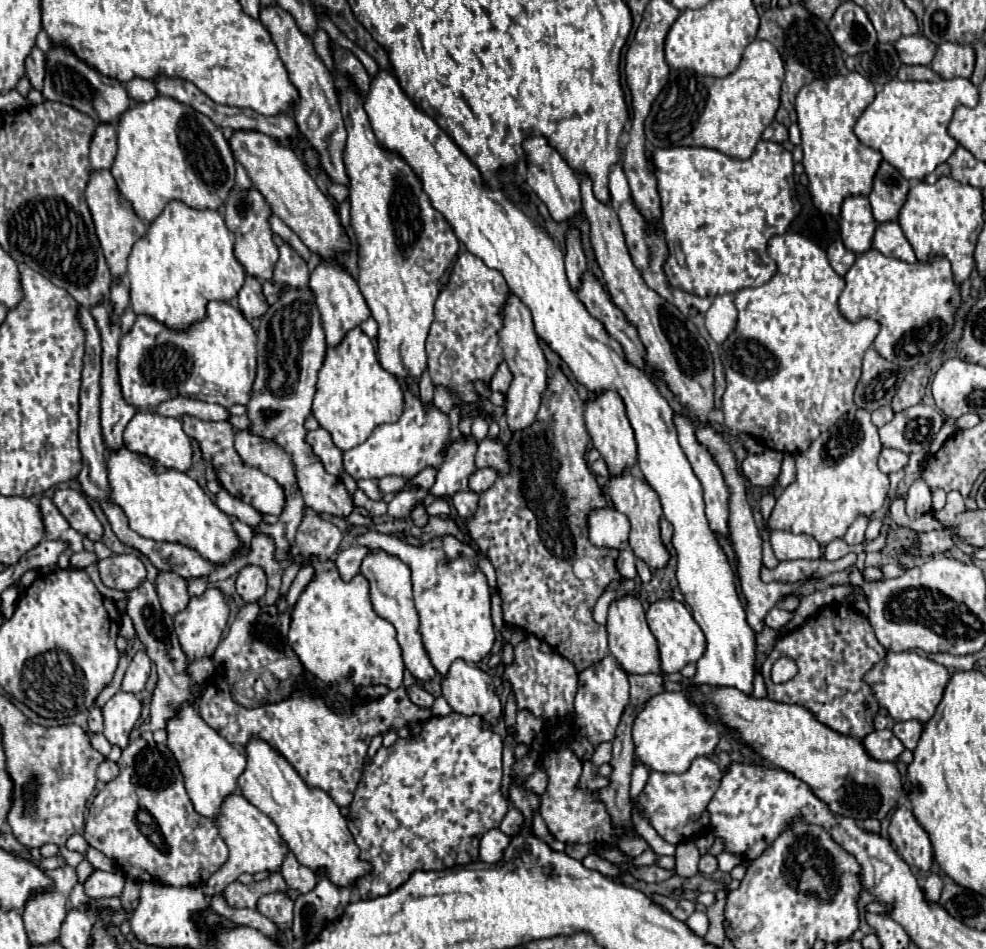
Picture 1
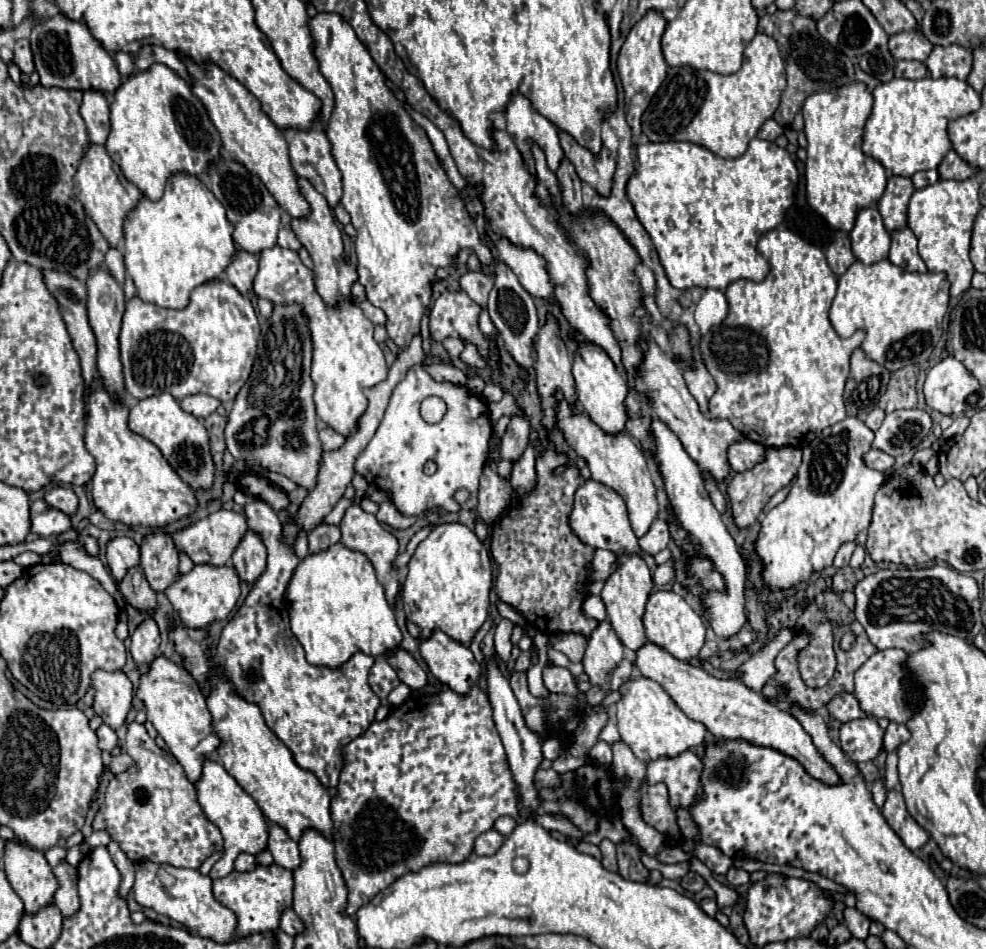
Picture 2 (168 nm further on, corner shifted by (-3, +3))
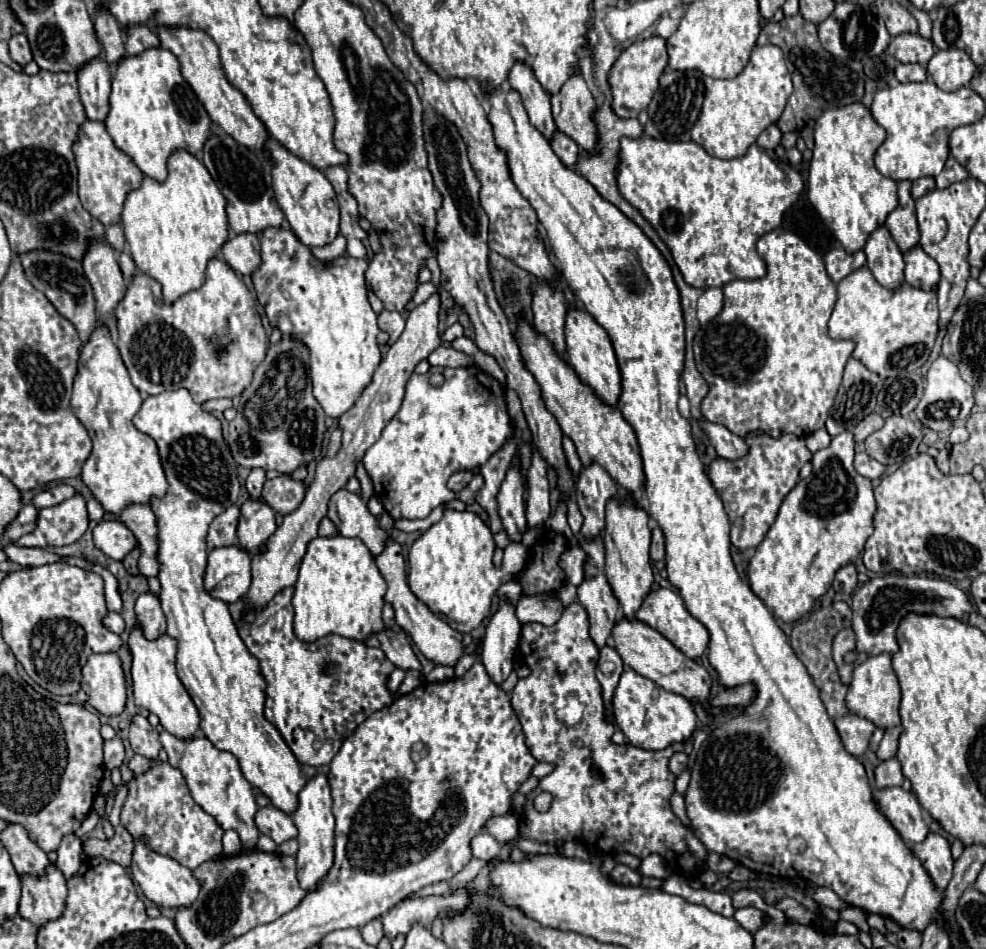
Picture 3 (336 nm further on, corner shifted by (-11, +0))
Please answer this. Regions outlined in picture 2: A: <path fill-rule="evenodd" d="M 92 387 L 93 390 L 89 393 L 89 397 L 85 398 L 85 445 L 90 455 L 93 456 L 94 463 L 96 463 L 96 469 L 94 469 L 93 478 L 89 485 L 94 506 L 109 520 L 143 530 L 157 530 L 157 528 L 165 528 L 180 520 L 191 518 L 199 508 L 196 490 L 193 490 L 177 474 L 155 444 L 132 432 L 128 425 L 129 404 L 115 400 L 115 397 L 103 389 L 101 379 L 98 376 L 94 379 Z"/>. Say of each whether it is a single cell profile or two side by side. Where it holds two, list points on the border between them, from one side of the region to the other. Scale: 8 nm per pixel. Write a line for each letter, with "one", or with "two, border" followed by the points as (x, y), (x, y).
A: one

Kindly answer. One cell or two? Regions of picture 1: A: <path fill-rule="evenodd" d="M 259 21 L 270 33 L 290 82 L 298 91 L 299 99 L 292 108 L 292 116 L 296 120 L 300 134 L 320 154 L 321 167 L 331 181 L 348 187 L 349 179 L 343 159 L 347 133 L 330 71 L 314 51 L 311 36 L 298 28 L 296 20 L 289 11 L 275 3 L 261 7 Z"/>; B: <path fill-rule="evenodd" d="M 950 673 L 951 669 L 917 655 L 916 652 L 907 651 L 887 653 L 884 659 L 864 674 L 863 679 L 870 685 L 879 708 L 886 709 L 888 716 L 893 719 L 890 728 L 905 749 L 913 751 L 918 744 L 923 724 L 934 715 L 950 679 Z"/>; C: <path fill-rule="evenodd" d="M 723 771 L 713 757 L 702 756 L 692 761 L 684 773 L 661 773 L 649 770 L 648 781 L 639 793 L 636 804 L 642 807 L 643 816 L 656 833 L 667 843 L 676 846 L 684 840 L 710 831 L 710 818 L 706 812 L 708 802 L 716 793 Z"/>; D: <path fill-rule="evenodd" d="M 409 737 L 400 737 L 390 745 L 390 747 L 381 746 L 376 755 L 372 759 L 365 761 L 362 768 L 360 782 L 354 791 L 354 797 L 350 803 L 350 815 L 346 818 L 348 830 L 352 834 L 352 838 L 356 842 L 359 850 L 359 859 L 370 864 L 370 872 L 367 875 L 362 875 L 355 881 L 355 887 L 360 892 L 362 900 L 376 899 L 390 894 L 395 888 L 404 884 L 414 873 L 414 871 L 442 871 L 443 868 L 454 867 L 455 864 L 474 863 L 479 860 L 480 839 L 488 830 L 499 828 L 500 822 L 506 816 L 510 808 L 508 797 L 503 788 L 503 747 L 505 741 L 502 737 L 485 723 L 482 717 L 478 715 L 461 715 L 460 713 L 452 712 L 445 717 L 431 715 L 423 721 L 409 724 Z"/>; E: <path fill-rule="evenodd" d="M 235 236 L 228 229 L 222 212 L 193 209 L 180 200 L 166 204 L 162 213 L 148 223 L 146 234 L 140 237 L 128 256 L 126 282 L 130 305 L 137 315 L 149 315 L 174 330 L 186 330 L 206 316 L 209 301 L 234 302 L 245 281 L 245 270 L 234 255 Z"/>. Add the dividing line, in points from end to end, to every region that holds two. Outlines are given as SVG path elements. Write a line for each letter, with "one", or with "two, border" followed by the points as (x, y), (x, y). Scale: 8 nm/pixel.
A: one
B: two, border (893, 722), (915, 719), (922, 724)
C: one
D: one
E: one

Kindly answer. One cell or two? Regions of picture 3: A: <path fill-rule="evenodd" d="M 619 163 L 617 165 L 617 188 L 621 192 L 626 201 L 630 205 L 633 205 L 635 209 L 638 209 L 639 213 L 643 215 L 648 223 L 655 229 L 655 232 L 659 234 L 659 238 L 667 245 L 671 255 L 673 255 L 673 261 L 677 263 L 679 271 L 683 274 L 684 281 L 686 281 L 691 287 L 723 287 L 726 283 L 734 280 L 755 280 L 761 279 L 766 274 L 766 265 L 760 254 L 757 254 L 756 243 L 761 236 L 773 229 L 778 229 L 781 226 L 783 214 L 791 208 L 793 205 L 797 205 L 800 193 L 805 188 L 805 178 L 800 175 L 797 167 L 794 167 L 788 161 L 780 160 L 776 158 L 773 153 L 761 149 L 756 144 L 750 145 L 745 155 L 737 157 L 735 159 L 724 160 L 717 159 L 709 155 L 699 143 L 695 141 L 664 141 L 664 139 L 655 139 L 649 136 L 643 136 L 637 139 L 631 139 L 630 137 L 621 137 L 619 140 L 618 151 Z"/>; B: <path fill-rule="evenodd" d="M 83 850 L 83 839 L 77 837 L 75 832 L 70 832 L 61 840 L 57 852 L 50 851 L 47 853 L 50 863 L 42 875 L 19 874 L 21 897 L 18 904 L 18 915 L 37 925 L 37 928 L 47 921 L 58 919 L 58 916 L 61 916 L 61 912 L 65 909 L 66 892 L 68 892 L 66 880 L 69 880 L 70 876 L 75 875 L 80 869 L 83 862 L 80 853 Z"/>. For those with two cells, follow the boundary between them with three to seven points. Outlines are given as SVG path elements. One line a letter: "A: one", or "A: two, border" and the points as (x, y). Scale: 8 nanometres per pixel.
A: one
B: two, border (56, 852), (56, 866), (66, 879)

